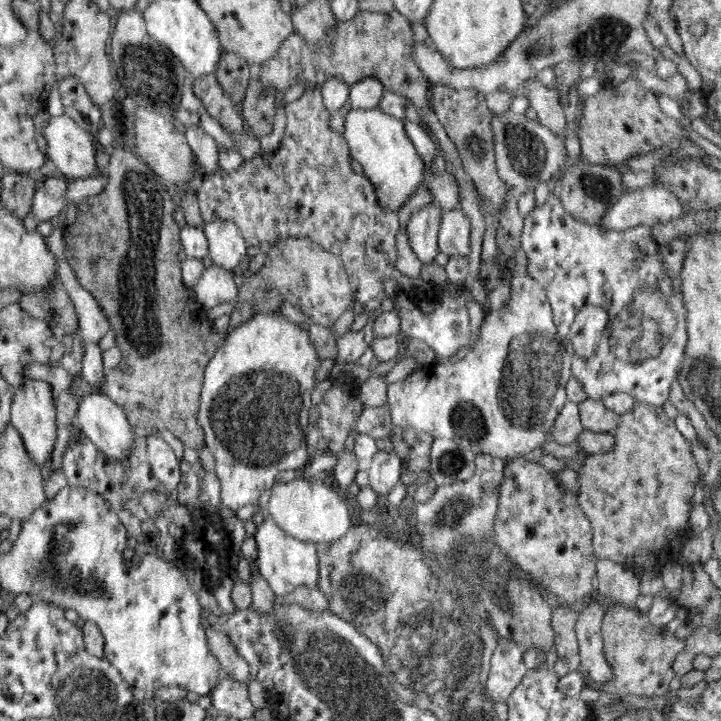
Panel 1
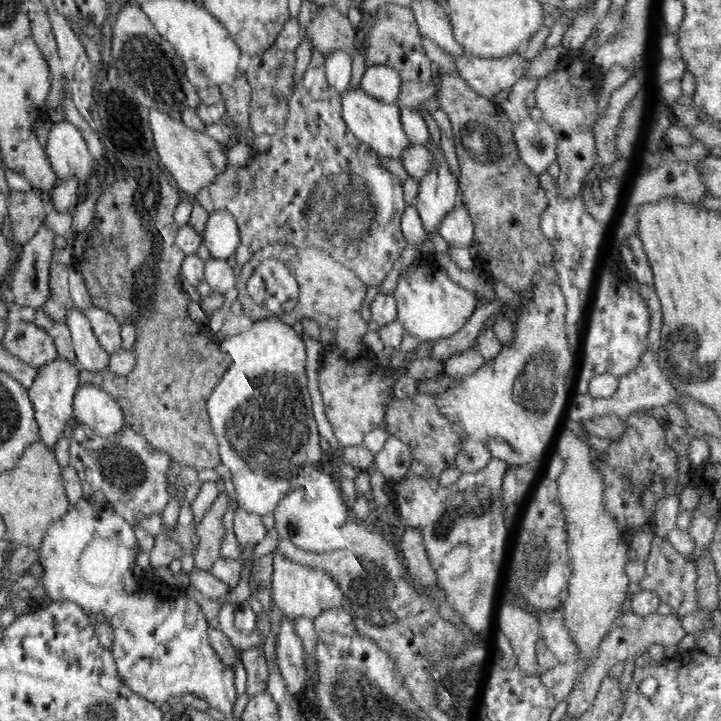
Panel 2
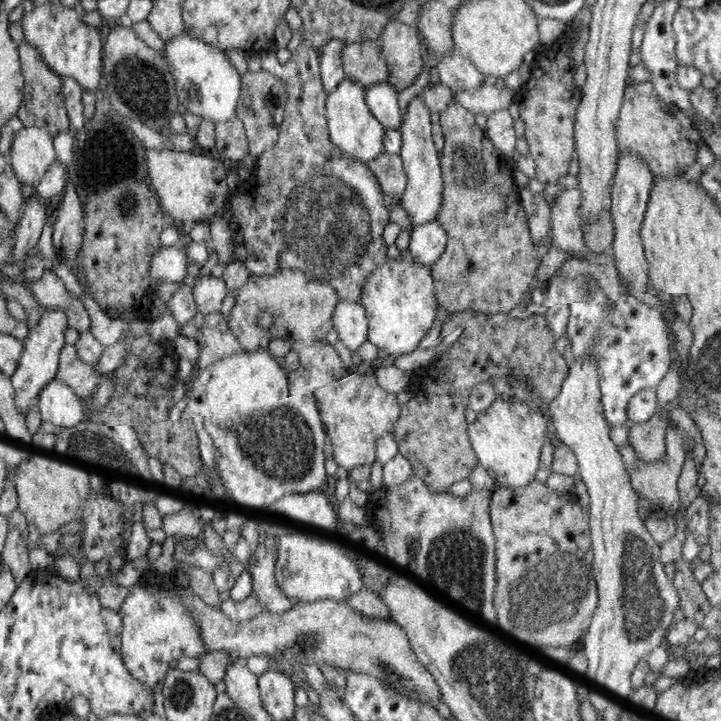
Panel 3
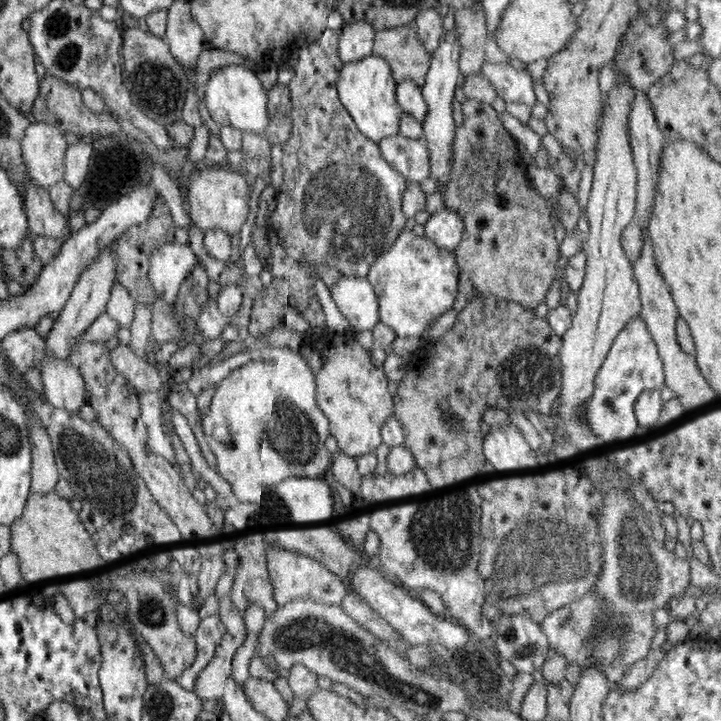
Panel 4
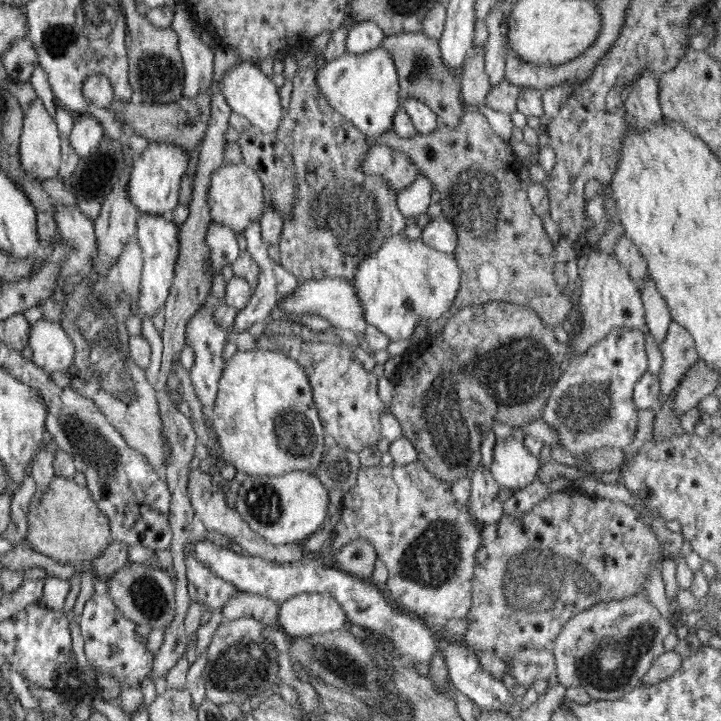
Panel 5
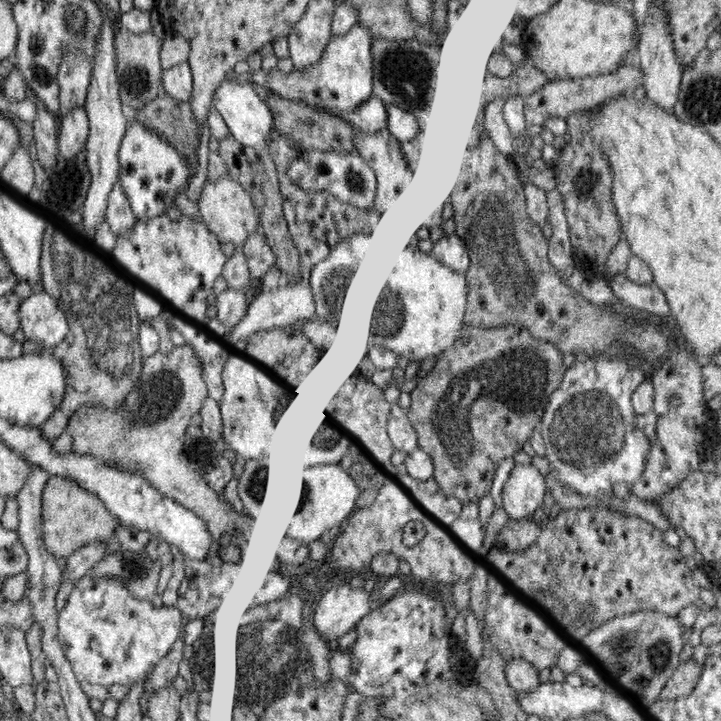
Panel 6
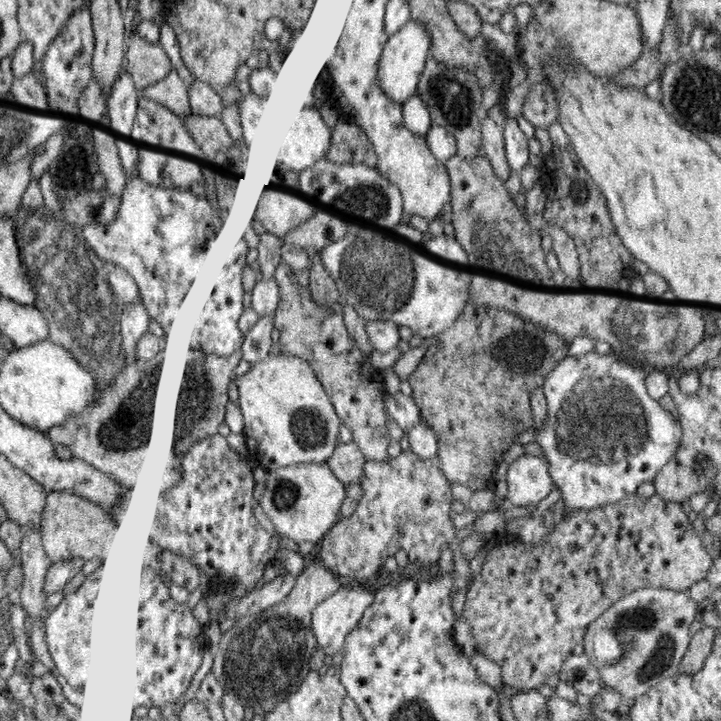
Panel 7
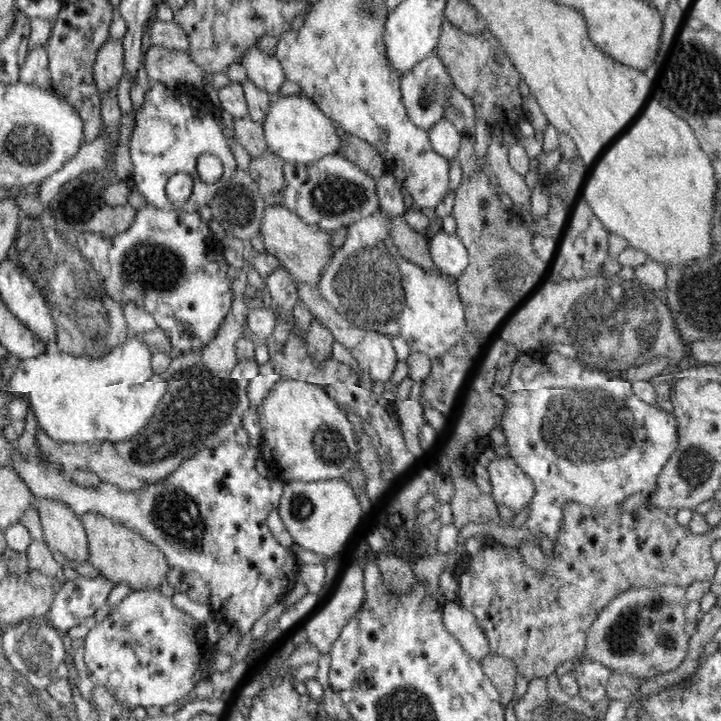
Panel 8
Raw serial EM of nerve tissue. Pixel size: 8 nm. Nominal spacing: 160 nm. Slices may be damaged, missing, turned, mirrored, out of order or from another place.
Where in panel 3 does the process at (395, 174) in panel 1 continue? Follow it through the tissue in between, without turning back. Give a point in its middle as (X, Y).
(349, 121)

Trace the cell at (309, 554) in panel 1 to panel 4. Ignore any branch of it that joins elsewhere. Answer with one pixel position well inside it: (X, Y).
(294, 576)

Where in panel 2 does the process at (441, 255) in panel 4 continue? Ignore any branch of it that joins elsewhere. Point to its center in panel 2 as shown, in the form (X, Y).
(432, 307)

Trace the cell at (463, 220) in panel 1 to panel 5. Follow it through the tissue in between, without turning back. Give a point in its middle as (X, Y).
(440, 234)

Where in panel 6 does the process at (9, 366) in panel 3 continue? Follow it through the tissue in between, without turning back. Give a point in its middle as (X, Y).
(5, 311)

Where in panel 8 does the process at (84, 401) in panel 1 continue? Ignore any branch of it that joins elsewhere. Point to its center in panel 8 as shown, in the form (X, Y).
(17, 341)

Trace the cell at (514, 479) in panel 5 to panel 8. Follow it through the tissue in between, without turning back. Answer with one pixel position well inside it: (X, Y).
(512, 487)

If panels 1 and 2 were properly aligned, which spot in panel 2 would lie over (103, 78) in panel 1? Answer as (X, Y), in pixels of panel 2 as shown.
(101, 69)

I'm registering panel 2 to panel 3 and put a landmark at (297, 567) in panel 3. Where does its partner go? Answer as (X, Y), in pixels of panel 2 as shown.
(288, 598)

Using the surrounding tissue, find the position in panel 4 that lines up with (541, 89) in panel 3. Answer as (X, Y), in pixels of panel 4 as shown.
(558, 77)

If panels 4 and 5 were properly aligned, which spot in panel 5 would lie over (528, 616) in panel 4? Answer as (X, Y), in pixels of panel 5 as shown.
(529, 635)

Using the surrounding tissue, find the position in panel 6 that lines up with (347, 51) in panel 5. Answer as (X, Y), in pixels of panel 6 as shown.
(315, 49)

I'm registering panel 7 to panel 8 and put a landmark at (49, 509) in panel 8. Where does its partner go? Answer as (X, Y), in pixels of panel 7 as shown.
(22, 496)

